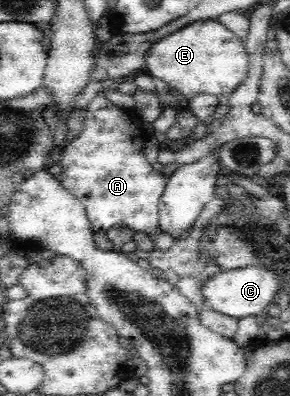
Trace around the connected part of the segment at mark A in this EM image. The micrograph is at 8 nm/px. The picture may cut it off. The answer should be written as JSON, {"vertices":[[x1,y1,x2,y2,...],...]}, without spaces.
{"vertices":[[103,92,96,93,82,111,82,129,64,143,56,162,63,173,59,181,83,202,95,233,121,226,147,233,155,241,162,233,158,207,167,179,144,158,146,132,134,123,130,110,119,108]]}

